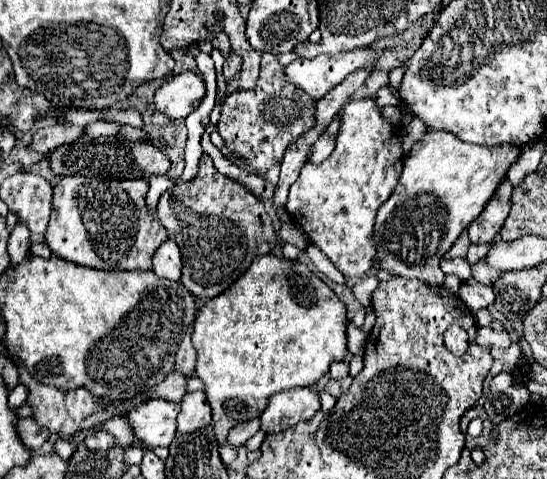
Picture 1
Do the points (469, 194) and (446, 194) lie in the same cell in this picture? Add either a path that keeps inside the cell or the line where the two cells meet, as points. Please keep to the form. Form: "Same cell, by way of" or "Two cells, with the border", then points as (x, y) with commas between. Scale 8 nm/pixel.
Same cell, by way of (458, 190)

